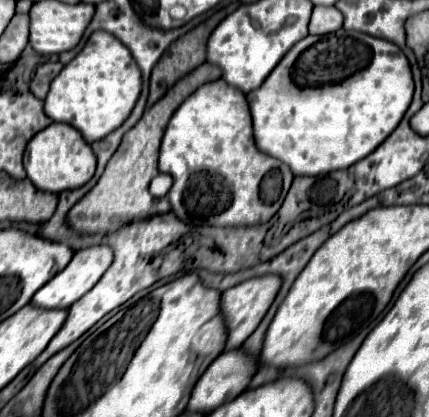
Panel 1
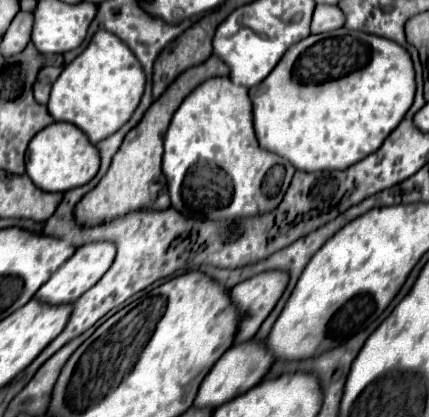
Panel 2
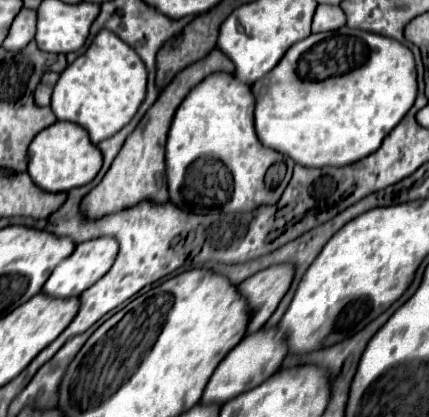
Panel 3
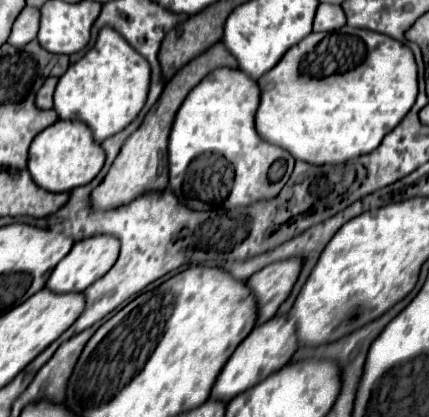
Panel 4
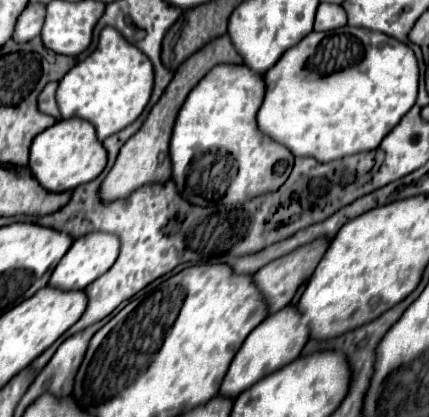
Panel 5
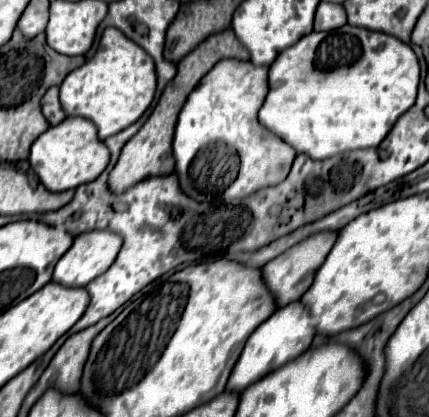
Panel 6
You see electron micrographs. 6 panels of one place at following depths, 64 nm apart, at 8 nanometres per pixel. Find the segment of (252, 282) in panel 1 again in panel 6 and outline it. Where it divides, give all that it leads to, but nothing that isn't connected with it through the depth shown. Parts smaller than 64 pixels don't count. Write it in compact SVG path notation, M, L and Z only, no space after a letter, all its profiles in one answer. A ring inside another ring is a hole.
M320 232L316 236L308 236L308 240L302 240L300 244L294 244L292 248L288 248L288 252L276 256L276 260L270 260L264 268L262 268L262 274L264 274L264 280L266 280L266 286L270 288L270 292L274 294L276 298L276 304L282 308L294 300L300 300L302 294L310 288L318 268L322 266L322 262L326 260L328 252L332 250L334 242L336 242L338 234L336 232Z

